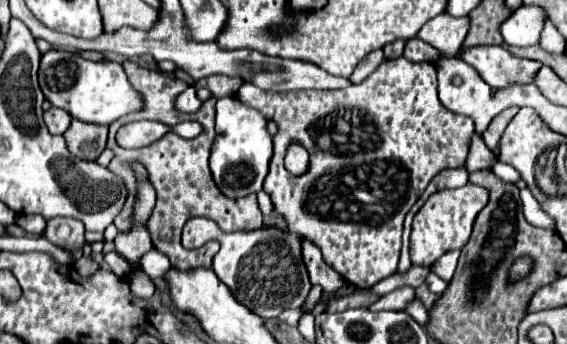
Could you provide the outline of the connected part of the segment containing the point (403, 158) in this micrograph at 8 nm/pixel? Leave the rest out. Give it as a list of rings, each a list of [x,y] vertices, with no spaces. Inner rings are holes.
[[[403,56],[381,62],[379,68],[361,84],[347,86],[345,90],[271,92],[245,82],[239,88],[237,98],[243,104],[261,110],[265,118],[279,124],[279,132],[273,138],[275,152],[263,186],[273,200],[275,212],[285,218],[289,232],[295,232],[317,244],[323,260],[347,282],[359,288],[371,288],[397,272],[405,214],[411,210],[435,174],[447,168],[461,168],[465,164],[469,140],[475,132],[469,116],[455,114],[439,102],[435,66],[429,62],[415,64]],[[291,142],[299,142],[309,150],[311,164],[303,176],[289,176],[287,168],[283,166],[283,158]]]

